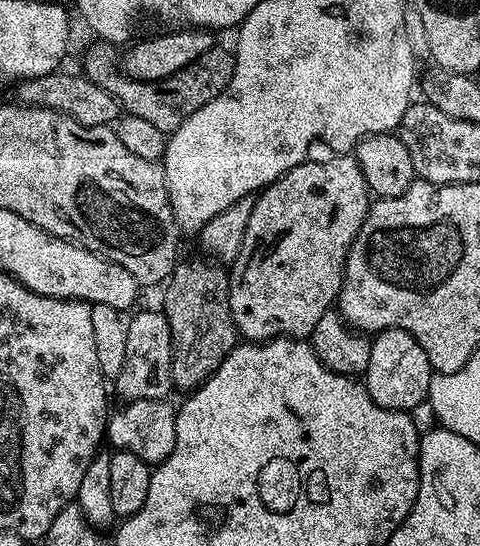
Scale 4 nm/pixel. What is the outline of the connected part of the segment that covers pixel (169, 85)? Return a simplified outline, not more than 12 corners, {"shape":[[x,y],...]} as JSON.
{"shape":[[94,41],[85,78],[127,116],[172,133],[226,89],[233,54],[215,45],[172,77],[145,83]]}

